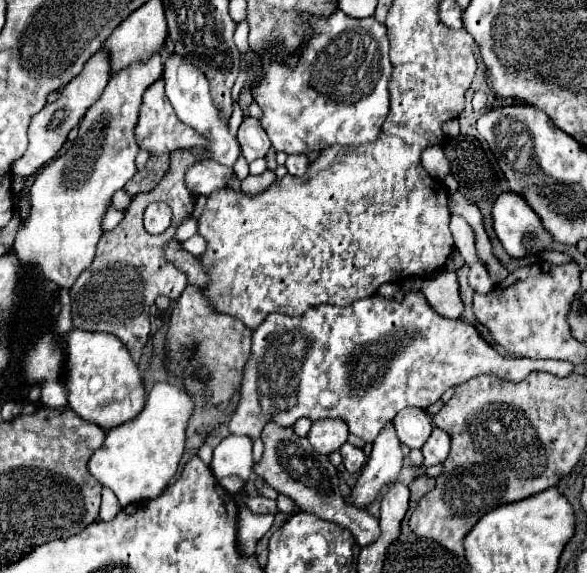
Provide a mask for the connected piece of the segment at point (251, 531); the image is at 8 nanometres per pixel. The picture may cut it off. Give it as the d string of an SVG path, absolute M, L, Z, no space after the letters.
M247 507L239 509L239 547L245 555L255 553L257 541L269 533L273 515L255 515Z

